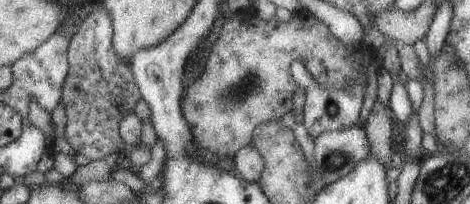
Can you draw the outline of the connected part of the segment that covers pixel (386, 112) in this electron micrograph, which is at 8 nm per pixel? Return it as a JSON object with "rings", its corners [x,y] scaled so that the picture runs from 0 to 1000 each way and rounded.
{"rings":[[[804,480],[798,485],[772,632],[794,765],[817,824],[830,819],[832,755],[836,750],[832,730],[836,627],[843,623],[832,529],[826,515],[809,510]]]}

